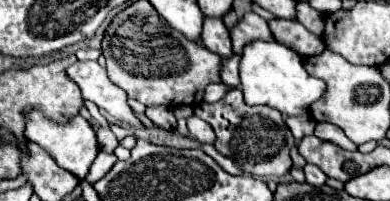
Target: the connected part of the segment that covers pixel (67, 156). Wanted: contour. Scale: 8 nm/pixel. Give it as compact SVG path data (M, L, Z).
M25 109L25 115L27 115L27 119L25 119L27 141L39 143L43 149L47 149L53 155L53 159L59 163L59 167L63 167L63 169L71 171L73 175L77 175L79 179L83 179L99 151L91 123L81 115L69 117L69 121L65 121L65 123L57 123L49 117L43 117L41 109Z

